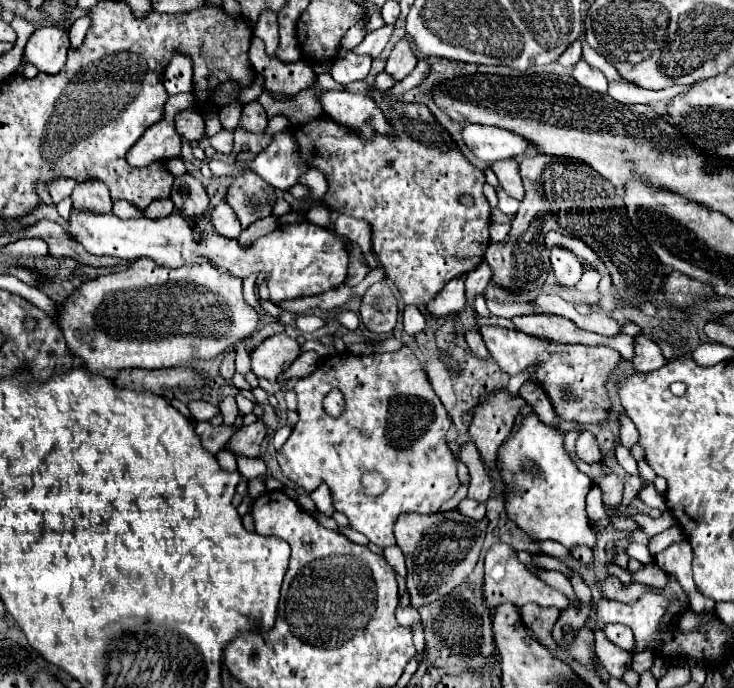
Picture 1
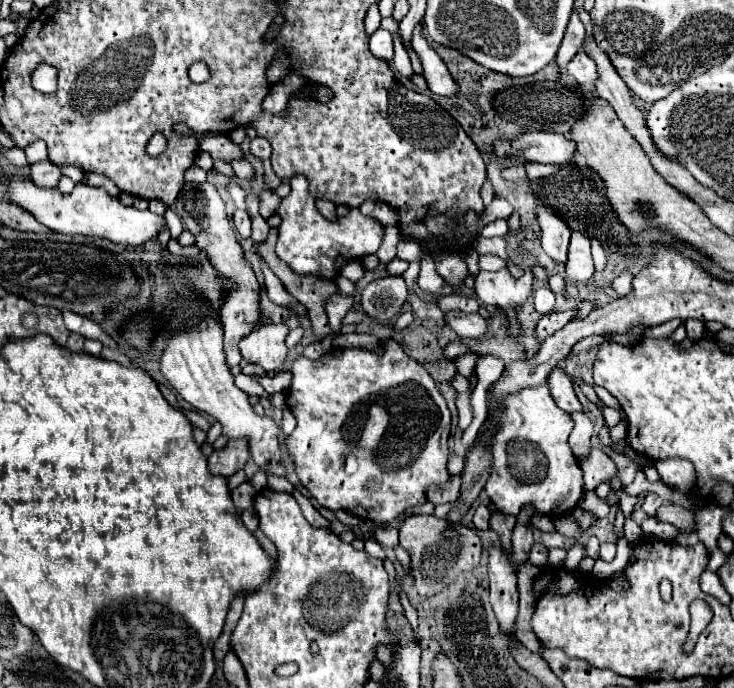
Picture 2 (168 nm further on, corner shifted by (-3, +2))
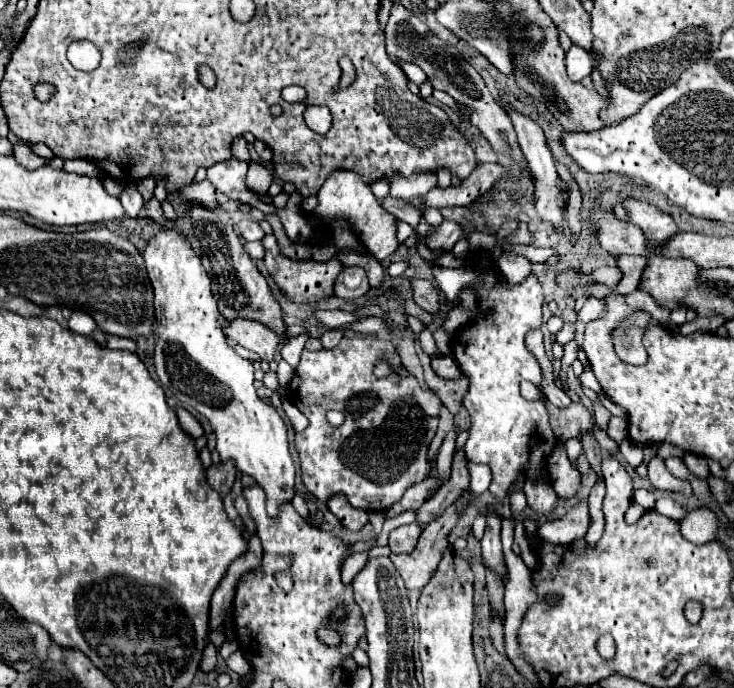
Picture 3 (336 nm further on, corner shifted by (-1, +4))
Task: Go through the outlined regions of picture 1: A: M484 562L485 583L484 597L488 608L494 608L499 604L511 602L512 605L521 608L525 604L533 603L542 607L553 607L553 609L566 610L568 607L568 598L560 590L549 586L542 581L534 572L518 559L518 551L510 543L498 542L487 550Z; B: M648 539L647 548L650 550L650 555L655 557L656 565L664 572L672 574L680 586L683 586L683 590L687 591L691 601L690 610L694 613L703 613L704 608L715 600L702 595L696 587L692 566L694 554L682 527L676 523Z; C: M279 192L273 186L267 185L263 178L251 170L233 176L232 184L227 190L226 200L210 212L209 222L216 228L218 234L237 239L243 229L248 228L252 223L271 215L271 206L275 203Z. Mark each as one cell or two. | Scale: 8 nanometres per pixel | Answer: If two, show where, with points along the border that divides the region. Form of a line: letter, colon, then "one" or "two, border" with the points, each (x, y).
A: one
B: two, border (686, 541), (682, 540), (672, 543), (655, 556)
C: two, border (224, 201), (231, 207), (243, 228)

